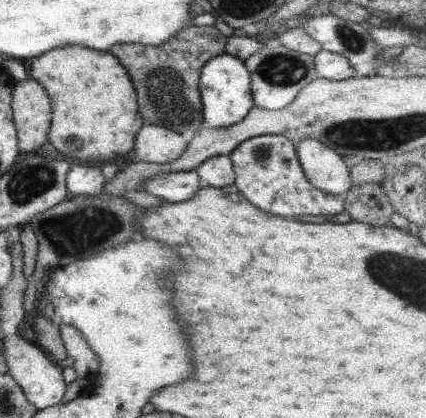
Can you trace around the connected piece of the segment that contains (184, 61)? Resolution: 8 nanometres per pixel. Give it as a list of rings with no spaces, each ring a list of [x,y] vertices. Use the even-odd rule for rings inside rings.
[[[187,26],[176,34],[169,37],[168,40],[159,45],[141,45],[141,44],[117,44],[112,46],[108,52],[113,54],[121,62],[121,65],[131,75],[137,99],[139,99],[139,111],[145,123],[158,125],[165,129],[179,133],[186,137],[186,141],[197,133],[200,128],[207,128],[204,122],[204,107],[200,94],[201,68],[205,62],[212,57],[225,54],[228,42],[227,36],[221,34],[215,26]]]

